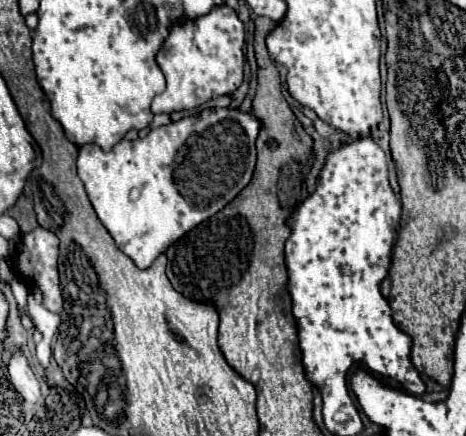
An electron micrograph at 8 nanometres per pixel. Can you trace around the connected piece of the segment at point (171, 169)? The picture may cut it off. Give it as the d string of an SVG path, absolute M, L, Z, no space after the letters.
M203 109L195 117L183 117L151 129L145 139L121 139L107 153L97 145L85 145L79 149L77 171L99 221L111 233L117 247L133 259L139 269L147 269L187 231L219 213L251 181L257 133L259 121L249 113L237 109Z

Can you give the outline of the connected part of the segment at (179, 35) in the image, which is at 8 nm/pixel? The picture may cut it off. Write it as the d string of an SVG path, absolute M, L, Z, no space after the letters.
M217 5L201 19L171 27L171 35L157 55L157 63L167 79L167 89L153 99L151 111L173 113L195 109L213 97L235 91L243 81L243 43L243 23L227 5Z

